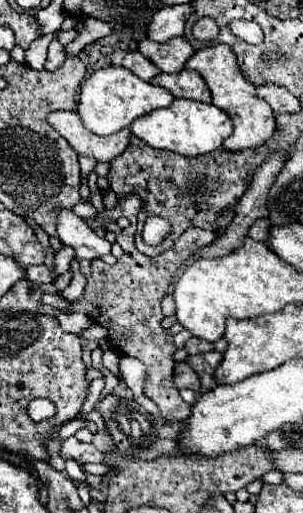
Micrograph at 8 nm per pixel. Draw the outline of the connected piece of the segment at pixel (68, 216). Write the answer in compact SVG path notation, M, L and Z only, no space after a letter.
M63 210L57 222L57 234L63 244L75 248L80 259L81 273L88 279L91 275L91 262L111 252L111 244L105 238L99 238L79 216L71 210Z

